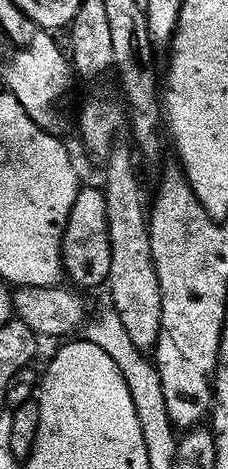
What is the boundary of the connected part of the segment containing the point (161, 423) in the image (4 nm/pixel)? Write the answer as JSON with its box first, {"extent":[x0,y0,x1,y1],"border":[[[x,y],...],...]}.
{"extent":[84,310,176,442],"border":[[[107,310],[103,316],[98,316],[93,320],[94,317],[85,325],[84,338],[89,344],[100,346],[100,350],[104,350],[104,354],[108,354],[108,358],[112,358],[116,362],[116,366],[120,366],[120,370],[134,395],[137,414],[141,420],[146,440],[155,442],[154,440],[172,439],[174,432],[176,433],[176,425],[170,418],[168,402],[164,398],[162,373],[158,371],[155,361],[151,357],[149,360],[146,357],[149,355],[143,349],[138,348],[136,342],[132,342],[132,334],[128,334],[128,330],[122,319],[118,317],[117,312]]]}

